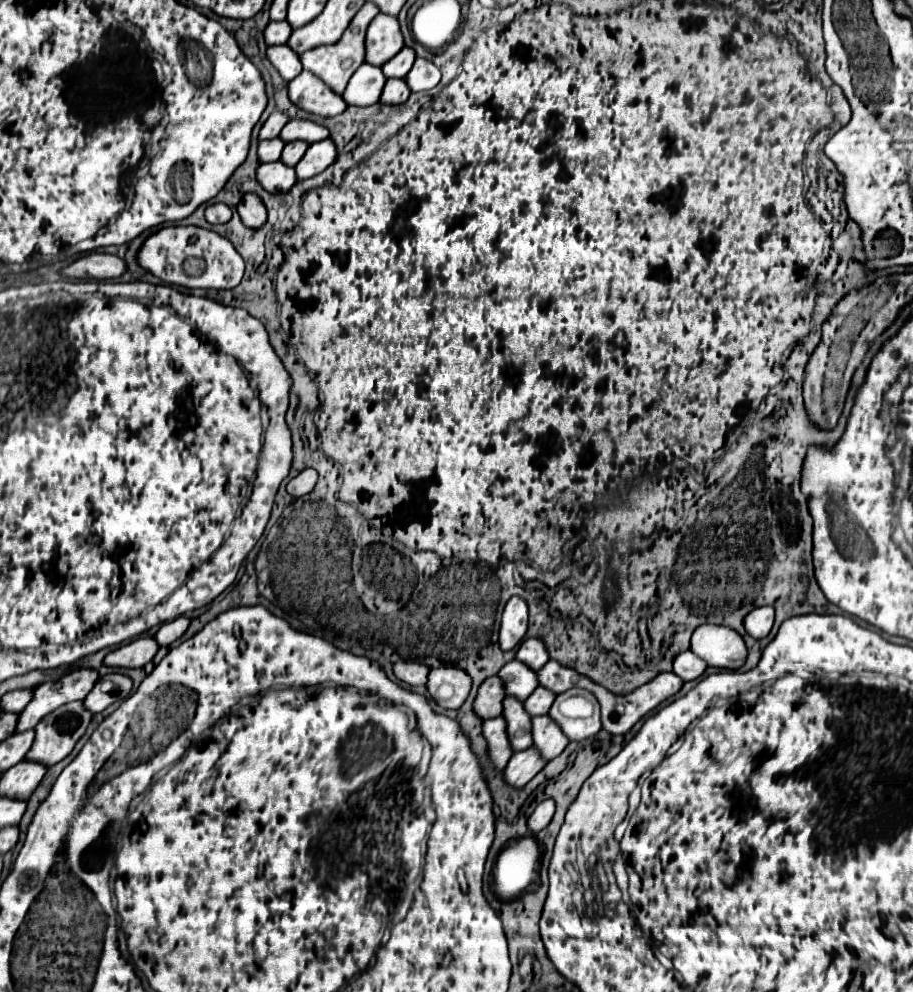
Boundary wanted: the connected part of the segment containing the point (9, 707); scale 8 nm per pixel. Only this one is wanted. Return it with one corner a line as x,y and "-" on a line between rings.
25,689
25,691
11,691
5,693
1,697
1,711
13,711
13,713
21,713
21,709
25,709
27,701
31,701
33,689

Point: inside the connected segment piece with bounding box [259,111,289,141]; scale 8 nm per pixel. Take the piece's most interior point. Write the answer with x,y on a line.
273,125

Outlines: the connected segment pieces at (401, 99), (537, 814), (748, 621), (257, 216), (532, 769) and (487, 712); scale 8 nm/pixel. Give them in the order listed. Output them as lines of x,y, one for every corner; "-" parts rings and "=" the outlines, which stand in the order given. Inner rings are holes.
387,79
383,95
381,95
381,103
391,103
391,105
399,105
405,103
409,97
409,87
405,83
405,79
=
545,799
537,805
537,809
533,811
533,815
529,817
529,831
531,833
539,833
541,829
545,829
549,825
549,821
555,815
555,801
553,799
=
759,607
759,609
753,609
753,613
749,613
745,617
745,629
751,637
763,639
769,635
773,621
775,621
775,609
773,607
=
247,193
247,195
243,197
243,201
239,203
237,211
239,211
239,215
241,215
241,221
243,221
247,227
257,229
257,227
261,227
261,225
267,221
267,209
265,209
263,201
261,201
257,195
253,195
253,193
=
529,747
525,751
519,751
511,757
509,765
505,767
503,775
505,781
513,787
525,787
539,771
543,771
547,765
547,761
541,757
541,753
537,753
537,747
=
495,675
495,677
489,677
487,681
483,681
483,685
479,687
473,709
481,719
499,717
503,713
503,699
505,699
505,685
503,685
501,677

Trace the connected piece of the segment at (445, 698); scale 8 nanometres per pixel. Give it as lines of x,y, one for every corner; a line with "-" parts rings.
439,667
429,673
429,693
445,709
459,709
469,697
473,679
459,667

